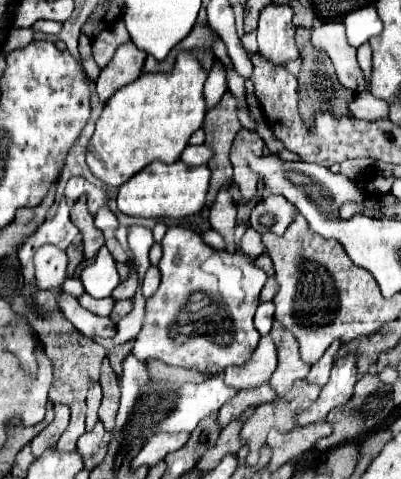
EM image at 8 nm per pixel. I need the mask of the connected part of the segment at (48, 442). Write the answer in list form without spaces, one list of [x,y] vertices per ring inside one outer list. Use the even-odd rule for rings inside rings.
[[[55,404],[55,418],[53,418],[53,422],[41,434],[37,434],[31,440],[31,450],[33,450],[35,458],[41,456],[47,448],[53,448],[57,444],[59,436],[65,432],[67,424],[69,424],[69,406]]]

